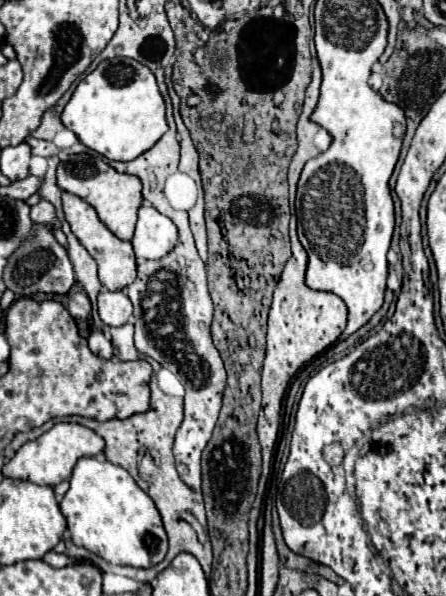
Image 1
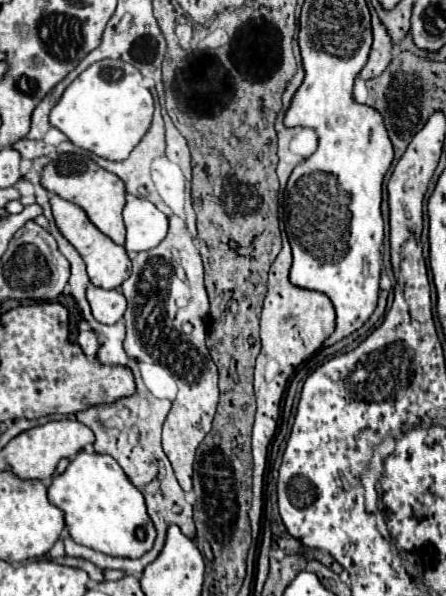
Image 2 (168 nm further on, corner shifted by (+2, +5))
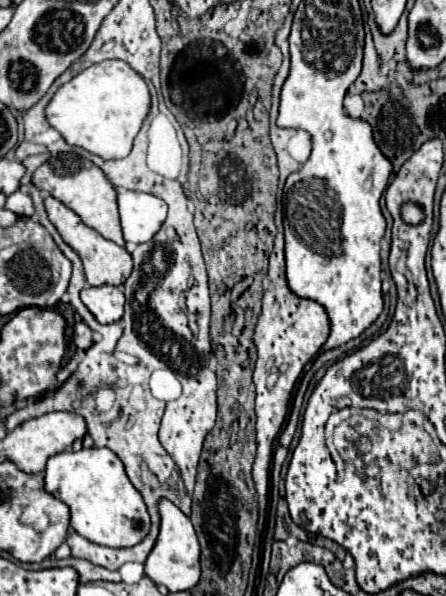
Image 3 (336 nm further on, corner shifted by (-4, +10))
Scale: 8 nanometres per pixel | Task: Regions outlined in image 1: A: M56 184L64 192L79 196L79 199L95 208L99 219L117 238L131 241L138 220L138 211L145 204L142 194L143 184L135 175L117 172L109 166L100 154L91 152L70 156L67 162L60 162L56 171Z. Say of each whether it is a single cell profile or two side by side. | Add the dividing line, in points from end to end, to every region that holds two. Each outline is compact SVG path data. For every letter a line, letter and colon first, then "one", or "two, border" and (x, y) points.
A: one

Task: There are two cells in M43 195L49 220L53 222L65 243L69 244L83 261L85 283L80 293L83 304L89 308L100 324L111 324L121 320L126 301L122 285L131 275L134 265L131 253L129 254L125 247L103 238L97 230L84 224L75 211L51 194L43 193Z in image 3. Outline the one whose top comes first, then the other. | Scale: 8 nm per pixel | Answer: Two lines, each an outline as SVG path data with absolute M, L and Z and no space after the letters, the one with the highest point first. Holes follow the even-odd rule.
M43 193L43 195L49 220L53 222L65 243L69 244L83 261L85 282L91 284L91 286L111 285L122 287L123 283L126 282L125 280L131 275L134 265L131 253L129 254L125 247L118 246L115 242L103 238L97 230L93 230L93 228L84 224L75 211L65 206L63 202L60 202L51 194Z
M84 283L80 297L83 304L100 324L111 324L121 320L126 301L122 287L104 285L91 286Z

